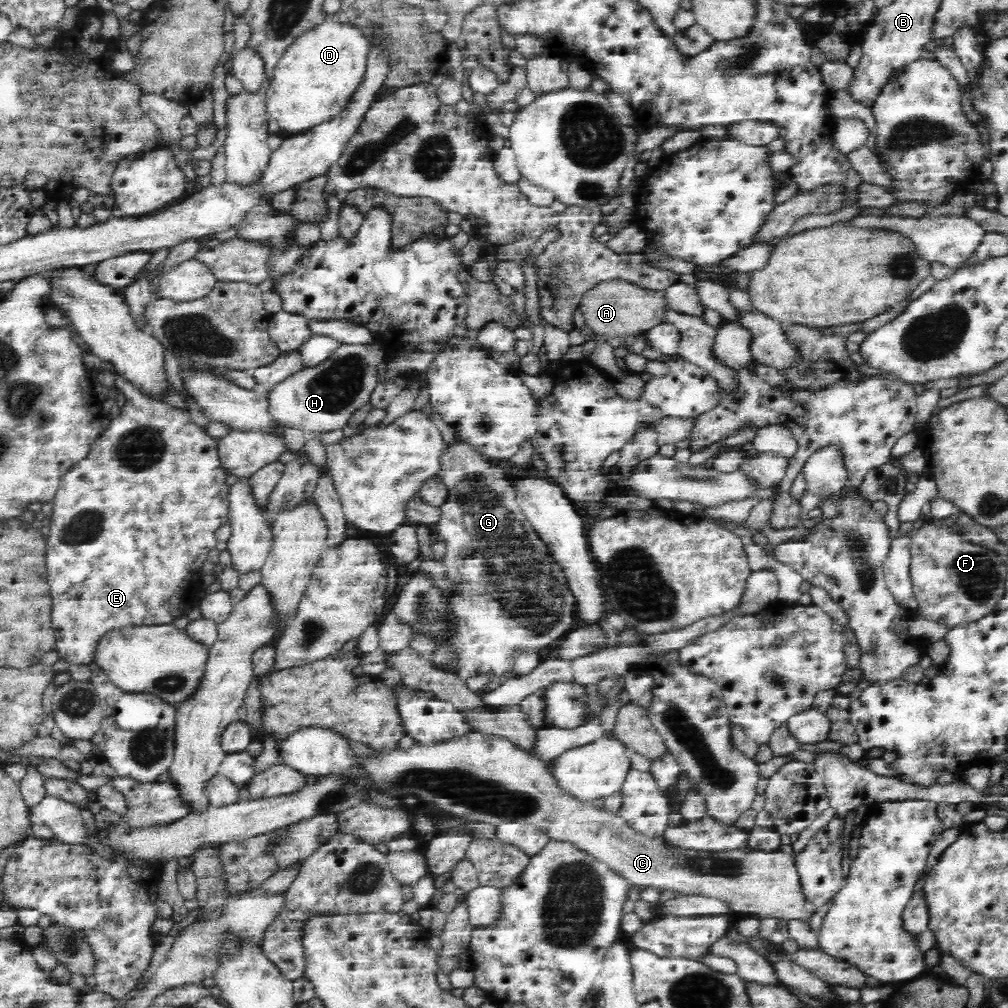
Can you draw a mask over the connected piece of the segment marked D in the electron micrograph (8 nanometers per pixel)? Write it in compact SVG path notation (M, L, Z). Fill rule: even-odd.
M328 17L318 26L312 27L294 39L277 62L272 79L266 90L267 113L277 122L279 130L290 134L302 134L318 126L321 122L332 120L344 110L348 100L364 79L366 56L368 56L368 39L363 31L349 22L339 23Z

